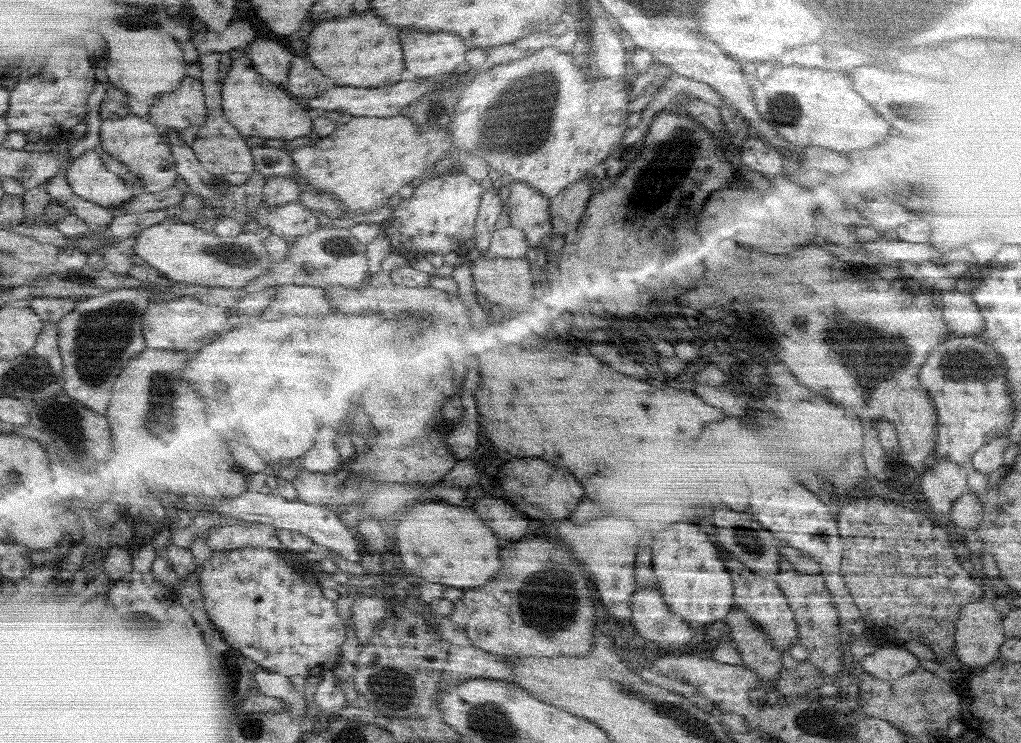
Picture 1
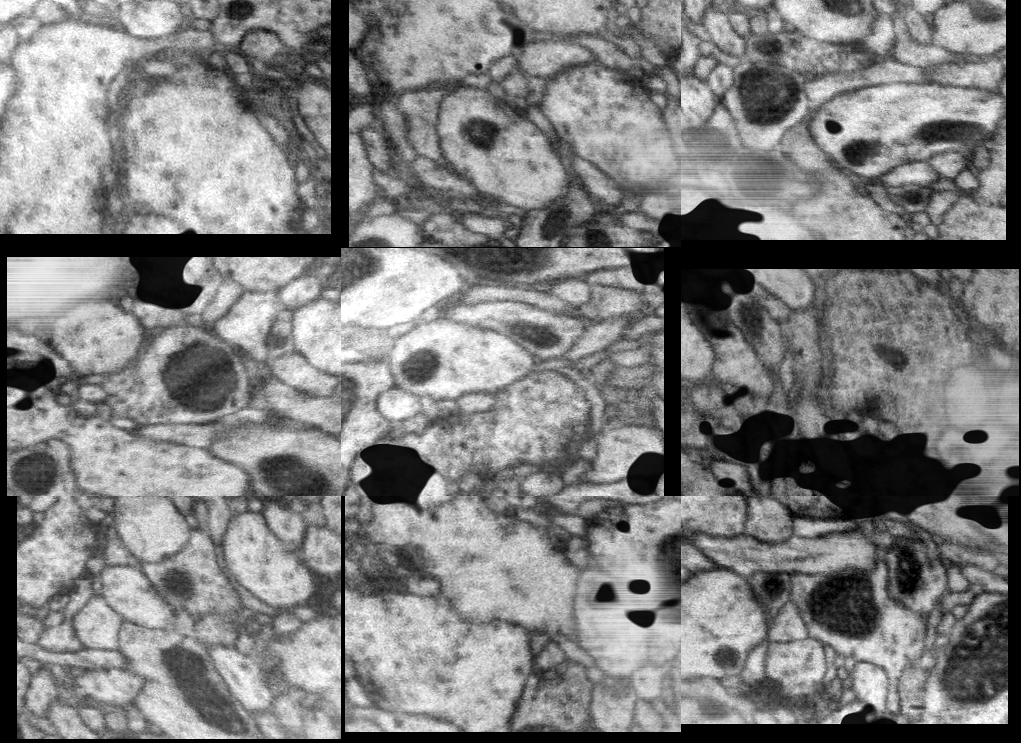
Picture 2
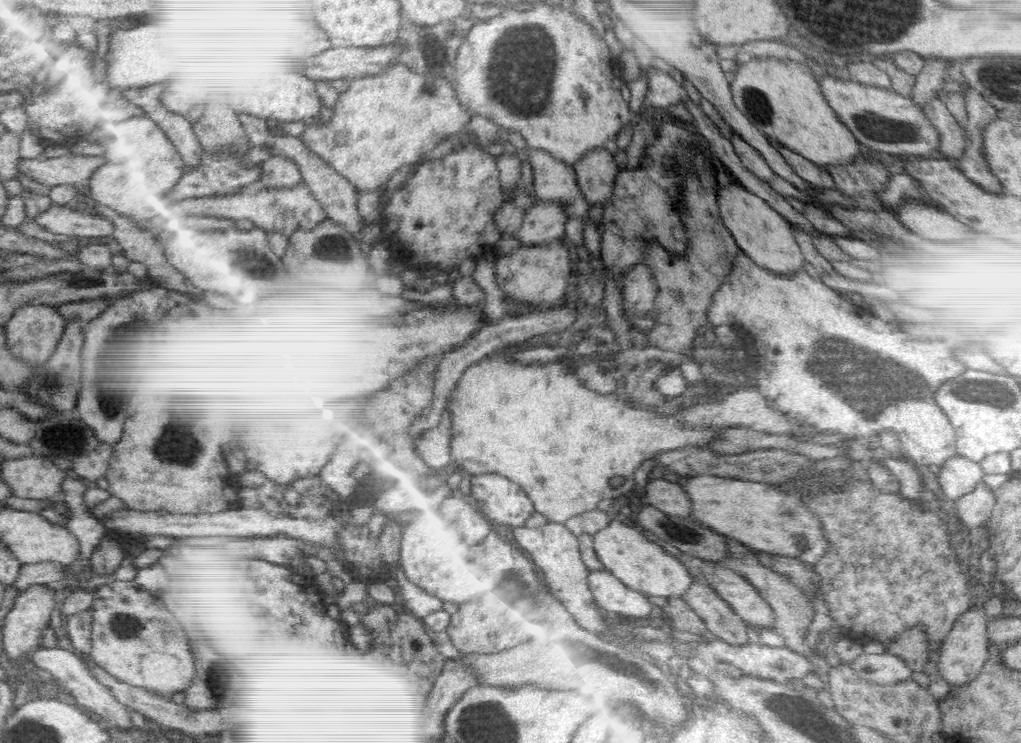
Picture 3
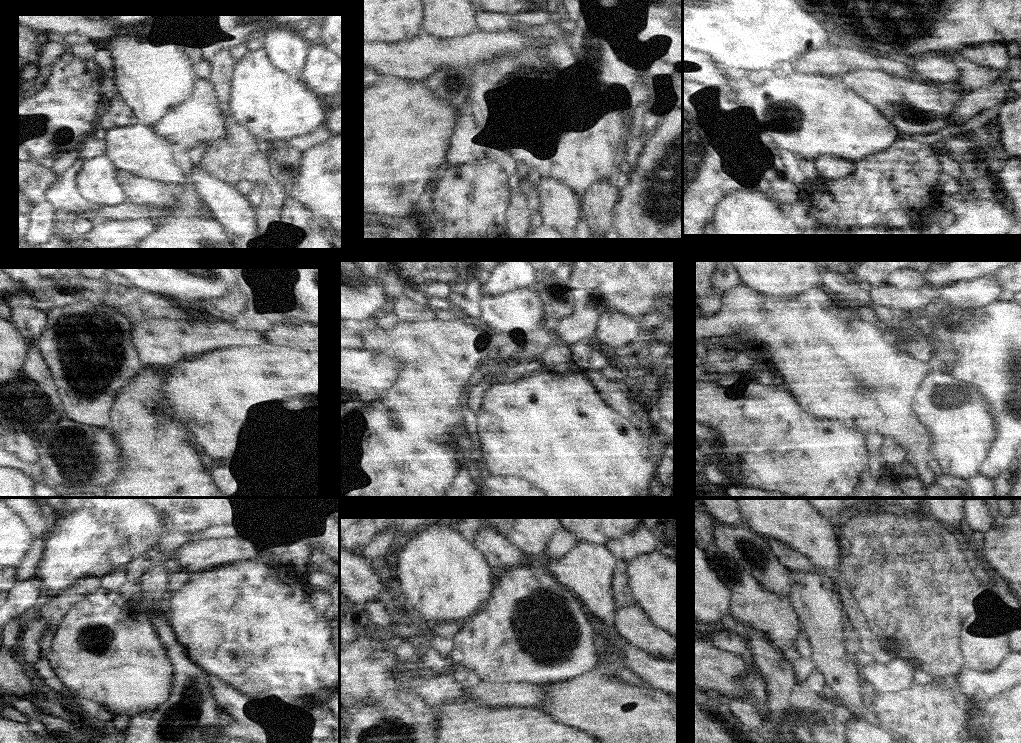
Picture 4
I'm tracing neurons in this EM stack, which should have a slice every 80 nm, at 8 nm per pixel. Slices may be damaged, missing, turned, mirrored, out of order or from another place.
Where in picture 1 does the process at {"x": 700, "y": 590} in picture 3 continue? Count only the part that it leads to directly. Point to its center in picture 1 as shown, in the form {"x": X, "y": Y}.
{"x": 756, "y": 650}

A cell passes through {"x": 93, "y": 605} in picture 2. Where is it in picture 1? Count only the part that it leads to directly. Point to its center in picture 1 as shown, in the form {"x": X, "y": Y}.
{"x": 91, "y": 179}

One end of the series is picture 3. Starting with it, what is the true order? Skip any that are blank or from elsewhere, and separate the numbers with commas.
3, 1, 4, 2

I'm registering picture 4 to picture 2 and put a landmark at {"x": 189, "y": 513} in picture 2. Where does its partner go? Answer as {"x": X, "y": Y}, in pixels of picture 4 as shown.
{"x": 194, "y": 55}

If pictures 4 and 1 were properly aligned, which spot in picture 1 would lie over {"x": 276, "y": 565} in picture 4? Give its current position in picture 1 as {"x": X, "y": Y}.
{"x": 279, "y": 550}

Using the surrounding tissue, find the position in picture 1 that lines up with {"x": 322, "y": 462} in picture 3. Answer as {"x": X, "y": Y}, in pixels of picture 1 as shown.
{"x": 311, "y": 448}

